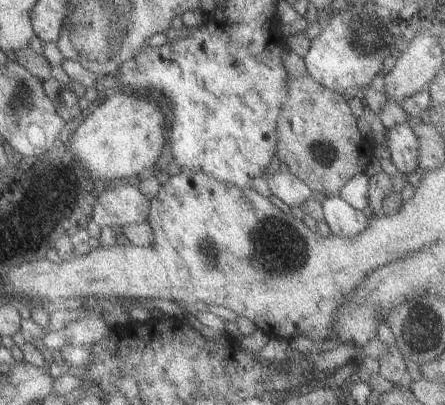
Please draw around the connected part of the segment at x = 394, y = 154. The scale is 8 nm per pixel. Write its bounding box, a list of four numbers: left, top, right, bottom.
[385,122,418,175]

